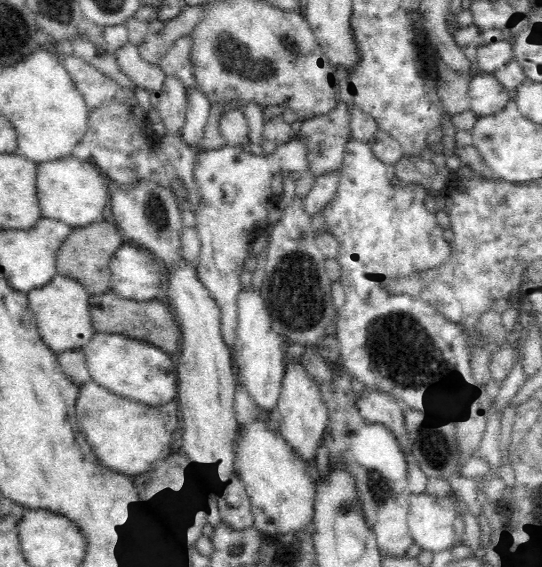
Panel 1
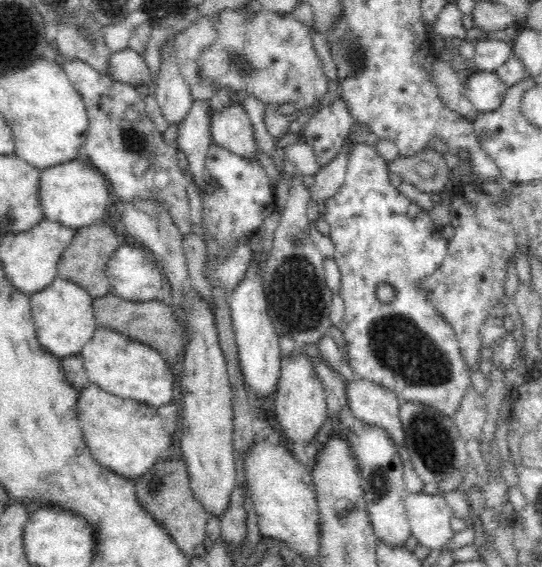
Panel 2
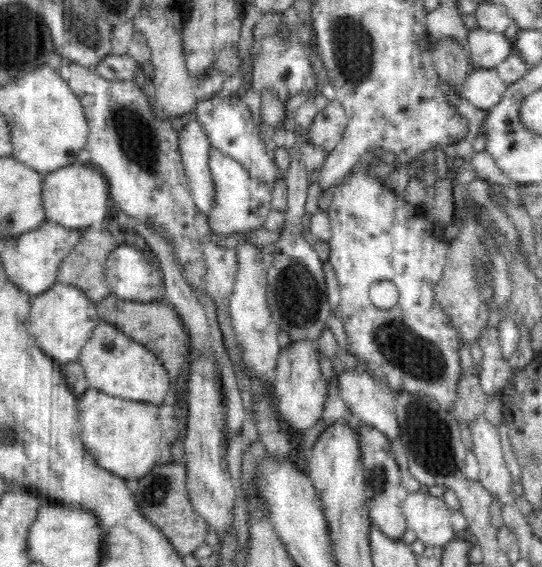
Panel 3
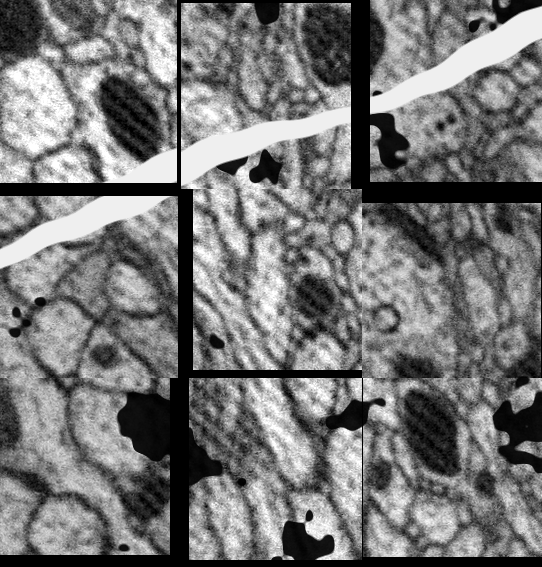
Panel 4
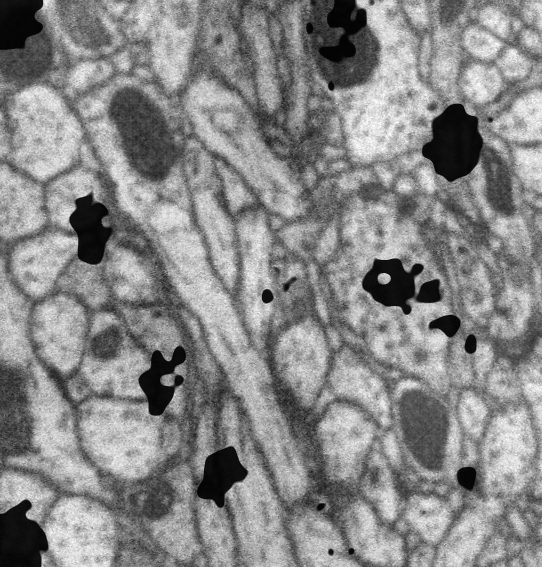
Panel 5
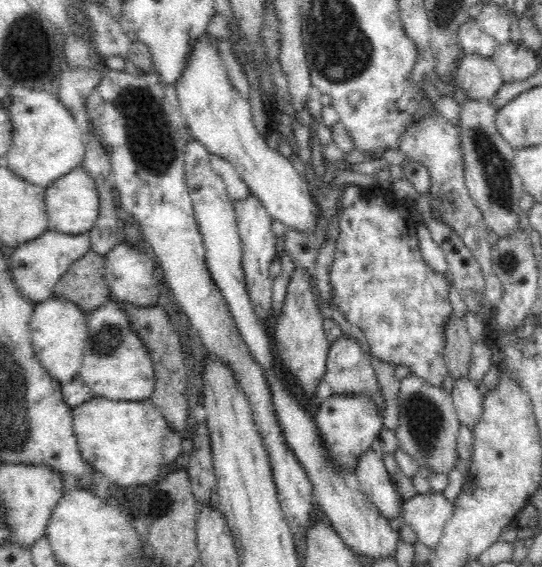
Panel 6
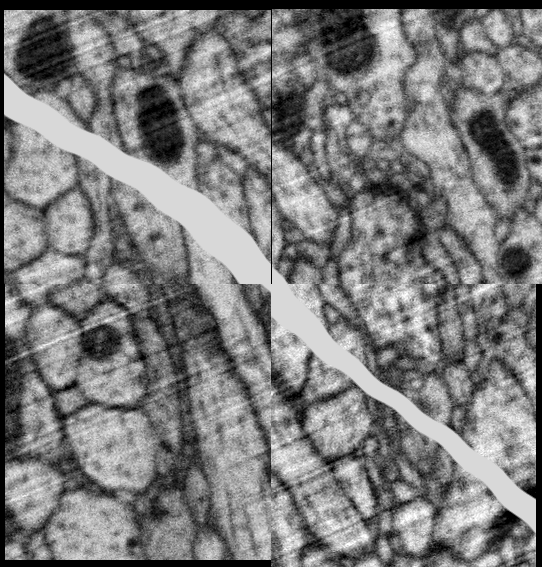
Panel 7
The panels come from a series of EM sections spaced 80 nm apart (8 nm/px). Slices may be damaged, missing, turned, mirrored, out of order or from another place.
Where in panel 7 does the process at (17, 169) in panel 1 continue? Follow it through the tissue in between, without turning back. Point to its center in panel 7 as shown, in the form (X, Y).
(14, 233)

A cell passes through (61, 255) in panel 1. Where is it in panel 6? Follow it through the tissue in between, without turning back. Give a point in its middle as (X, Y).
(84, 284)

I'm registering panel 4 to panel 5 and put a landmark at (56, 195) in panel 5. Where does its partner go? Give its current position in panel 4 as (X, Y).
(46, 176)

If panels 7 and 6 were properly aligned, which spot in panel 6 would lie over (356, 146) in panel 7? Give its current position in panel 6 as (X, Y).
(346, 149)

